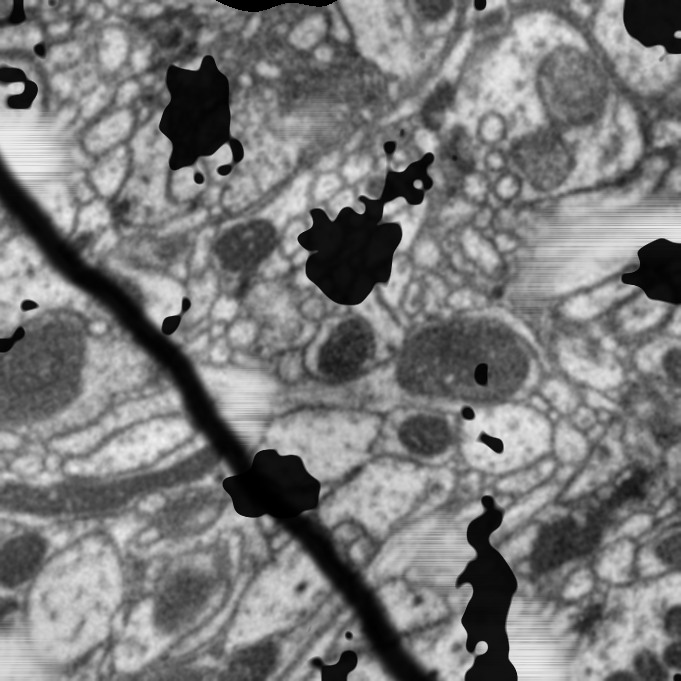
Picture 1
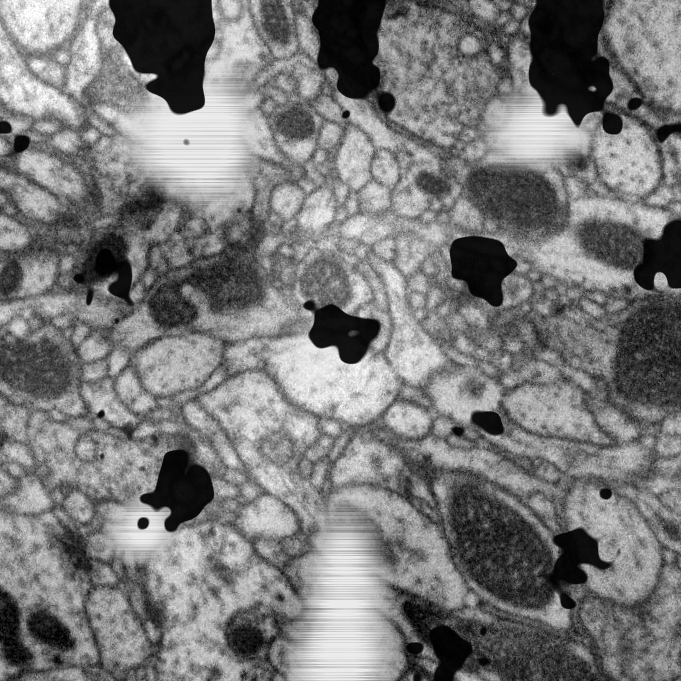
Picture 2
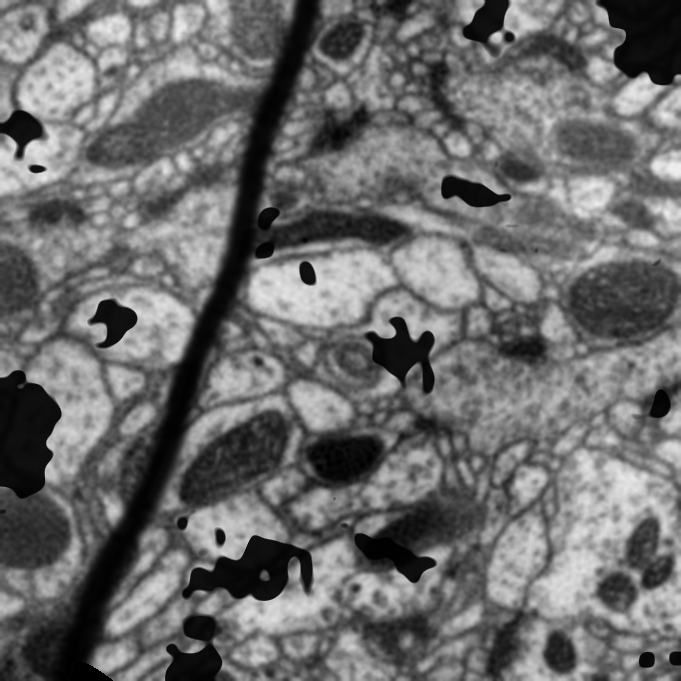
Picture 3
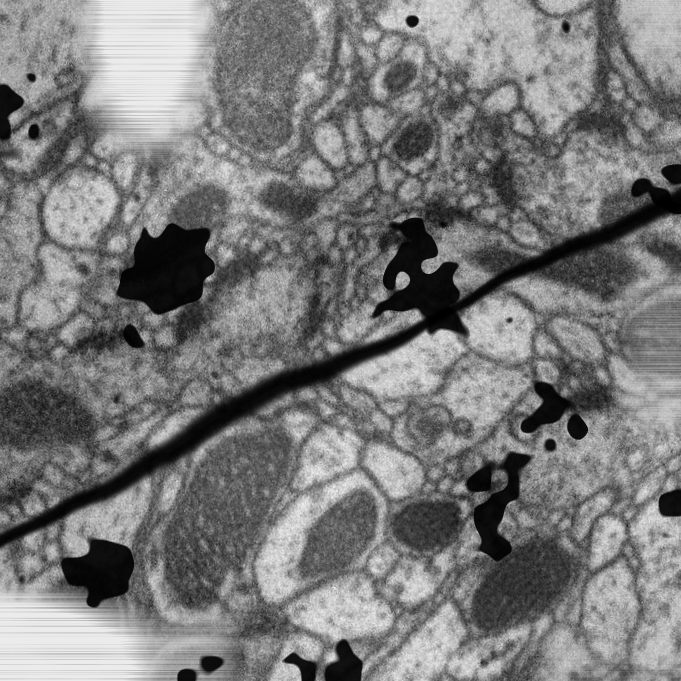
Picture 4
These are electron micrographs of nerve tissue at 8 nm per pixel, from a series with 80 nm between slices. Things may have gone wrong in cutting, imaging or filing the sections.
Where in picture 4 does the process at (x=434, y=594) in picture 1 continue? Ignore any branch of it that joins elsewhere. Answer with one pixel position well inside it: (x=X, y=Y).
(x=399, y=475)

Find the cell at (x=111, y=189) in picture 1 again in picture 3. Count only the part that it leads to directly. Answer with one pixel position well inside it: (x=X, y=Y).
(x=115, y=28)

